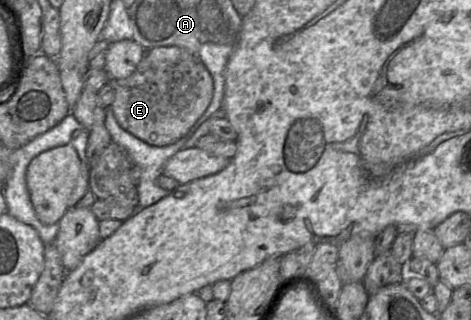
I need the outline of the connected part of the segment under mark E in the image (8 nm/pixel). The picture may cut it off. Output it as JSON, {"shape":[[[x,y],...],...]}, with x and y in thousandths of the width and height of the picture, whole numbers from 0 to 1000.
{"shape":[[[310,156],[276,238],[231,256],[242,278],[242,313],[234,338],[248,384],[265,409],[323,456],[357,456],[391,428],[437,347],[452,303],[450,238],[427,191],[416,184],[414,194],[384,194],[367,222],[331,222],[318,203]]]}

